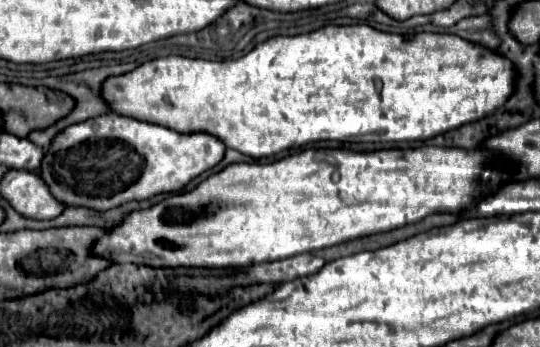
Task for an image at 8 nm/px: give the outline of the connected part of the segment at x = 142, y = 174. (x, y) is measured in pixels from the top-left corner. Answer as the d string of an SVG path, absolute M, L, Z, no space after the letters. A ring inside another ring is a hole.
M105 113L103 117L93 117L63 129L63 133L59 133L45 151L39 165L39 177L49 187L51 195L65 207L89 207L95 211L109 211L123 203L145 201L159 193L183 189L191 179L215 167L223 159L223 153L225 145L213 135L181 135L161 125L143 123L115 113Z

